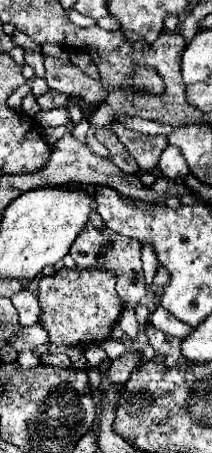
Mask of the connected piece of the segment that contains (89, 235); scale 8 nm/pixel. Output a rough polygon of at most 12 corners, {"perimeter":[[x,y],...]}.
{"perimeter":[[92,212],[70,256],[80,268],[106,266],[118,296],[146,296],[138,240],[112,232]]}

